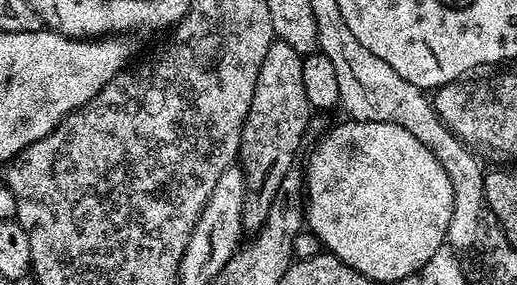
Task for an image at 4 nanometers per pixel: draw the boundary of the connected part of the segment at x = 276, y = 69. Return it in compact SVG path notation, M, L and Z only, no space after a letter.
M270 44L268 53L264 53L264 65L260 65L260 73L256 77L256 89L252 93L252 105L248 109L248 117L242 126L242 140L238 146L237 162L242 168L246 181L246 196L242 205L243 232L259 231L268 217L268 209L272 209L272 201L280 189L280 181L289 171L295 170L294 154L302 141L302 134L307 134L312 118L312 108L308 97L304 97L304 81L302 80L302 56L292 49L292 45Z

